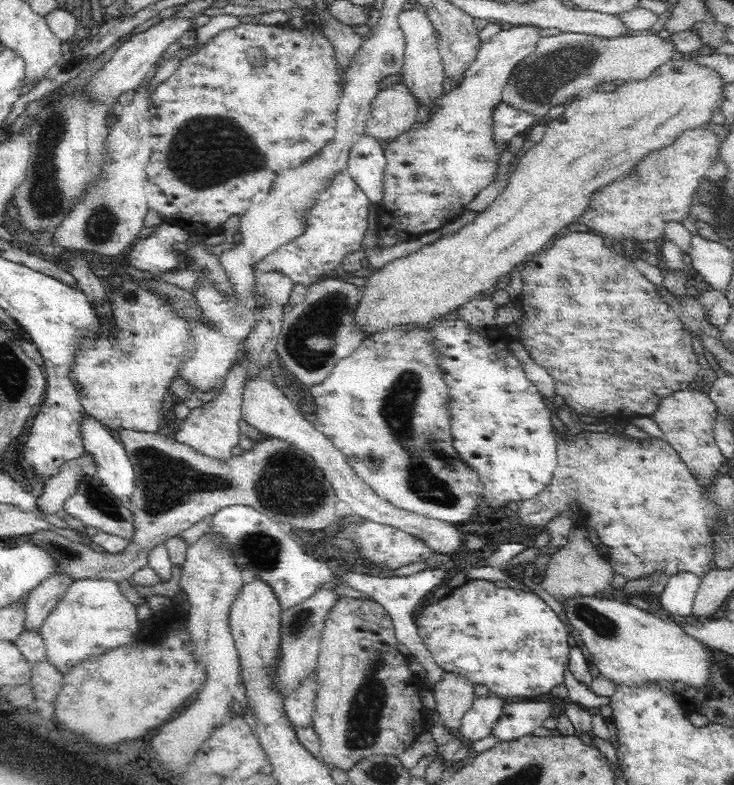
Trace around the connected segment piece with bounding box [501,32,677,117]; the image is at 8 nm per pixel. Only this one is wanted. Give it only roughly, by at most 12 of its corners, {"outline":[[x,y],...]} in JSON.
{"outline":[[664,32],[540,37],[501,102],[541,117],[672,60]]}

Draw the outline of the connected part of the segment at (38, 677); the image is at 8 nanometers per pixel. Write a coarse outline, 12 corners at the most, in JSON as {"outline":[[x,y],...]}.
{"outline":[[47,657],[32,661],[36,697],[54,703],[64,671]]}

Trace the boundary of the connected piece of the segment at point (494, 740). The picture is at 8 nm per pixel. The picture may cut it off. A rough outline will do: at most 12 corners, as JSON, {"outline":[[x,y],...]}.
{"outline":[[437,723],[430,730],[437,756],[466,762],[498,744],[492,733],[471,741]]}

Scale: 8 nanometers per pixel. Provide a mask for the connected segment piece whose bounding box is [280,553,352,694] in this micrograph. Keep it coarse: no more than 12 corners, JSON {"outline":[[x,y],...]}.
{"outline":[[322,557],[330,579],[281,614],[284,694],[316,666],[326,618],[352,572]]}

